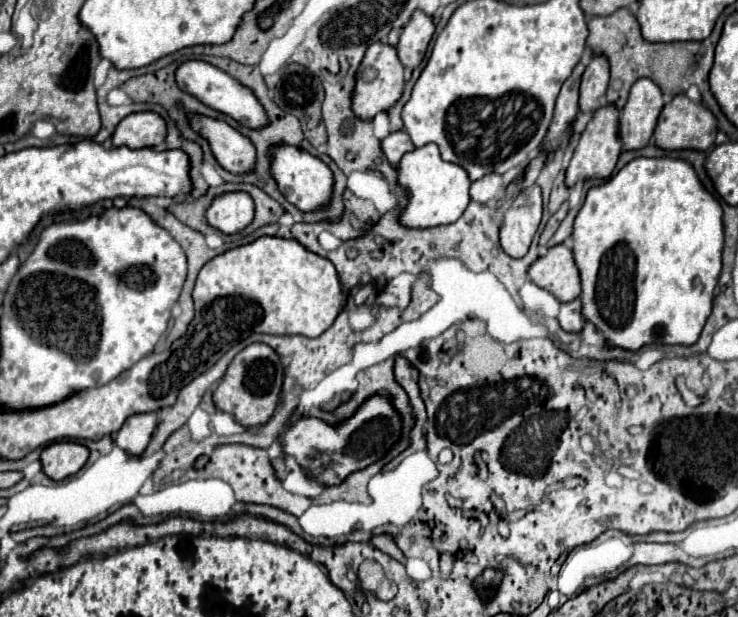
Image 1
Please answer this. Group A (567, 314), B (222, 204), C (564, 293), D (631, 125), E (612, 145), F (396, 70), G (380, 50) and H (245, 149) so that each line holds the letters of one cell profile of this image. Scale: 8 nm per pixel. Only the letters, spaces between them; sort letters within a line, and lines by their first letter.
A
B
C
D
E
F G
H

